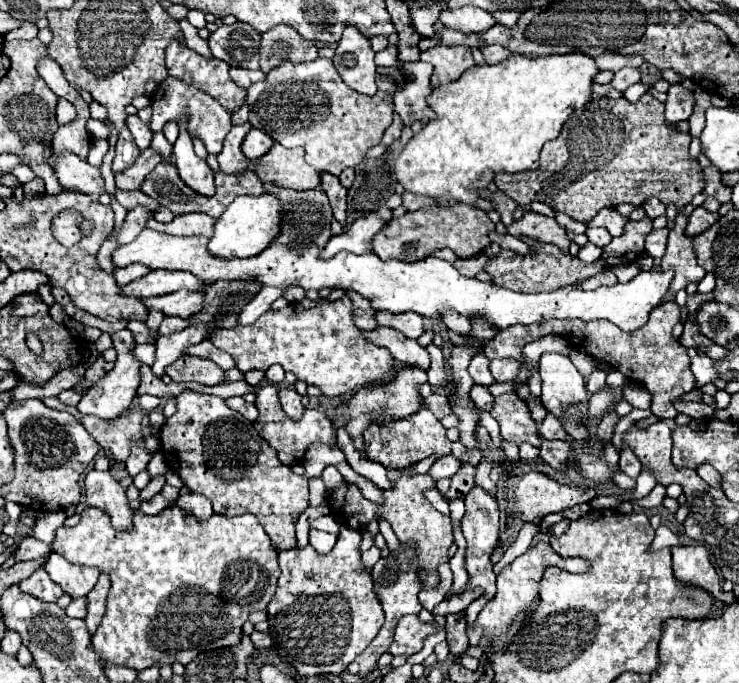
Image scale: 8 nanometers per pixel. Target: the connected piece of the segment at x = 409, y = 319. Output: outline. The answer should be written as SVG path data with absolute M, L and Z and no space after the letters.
M376 312L376 320L380 326L394 328L408 338L418 338L424 334L424 318L416 312L402 312L402 314Z

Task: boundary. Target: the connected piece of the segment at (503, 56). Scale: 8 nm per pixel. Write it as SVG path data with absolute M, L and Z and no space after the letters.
M492 44L488 48L482 48L482 54L484 54L484 58L486 58L488 64L500 64L502 60L508 60L512 56L510 50L506 50L502 46L496 46L496 44Z

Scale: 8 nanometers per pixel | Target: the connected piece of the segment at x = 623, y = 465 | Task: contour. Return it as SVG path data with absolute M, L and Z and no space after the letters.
M622 450L620 452L620 472L628 474L630 478L638 478L642 466L640 466L640 460L636 460L636 456L630 452L630 450Z

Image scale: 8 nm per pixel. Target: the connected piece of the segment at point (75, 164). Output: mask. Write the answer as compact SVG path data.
M64 152L56 160L54 154L50 154L46 162L54 162L54 174L62 188L84 192L86 196L90 196L92 202L100 202L100 196L104 194L104 178L98 168L90 166L86 160L80 160L76 154L70 152Z

